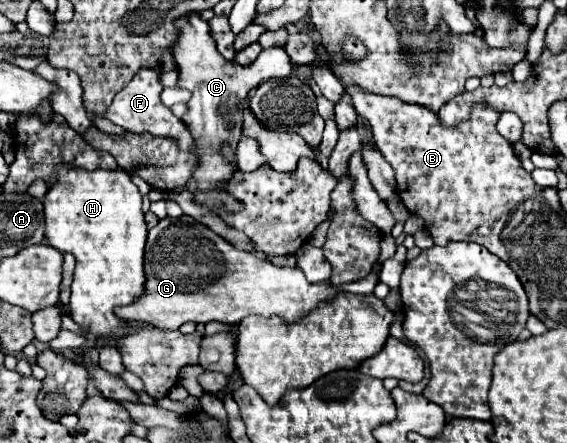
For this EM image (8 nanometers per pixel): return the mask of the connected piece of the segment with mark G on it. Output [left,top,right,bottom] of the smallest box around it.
[114,219,336,331]

